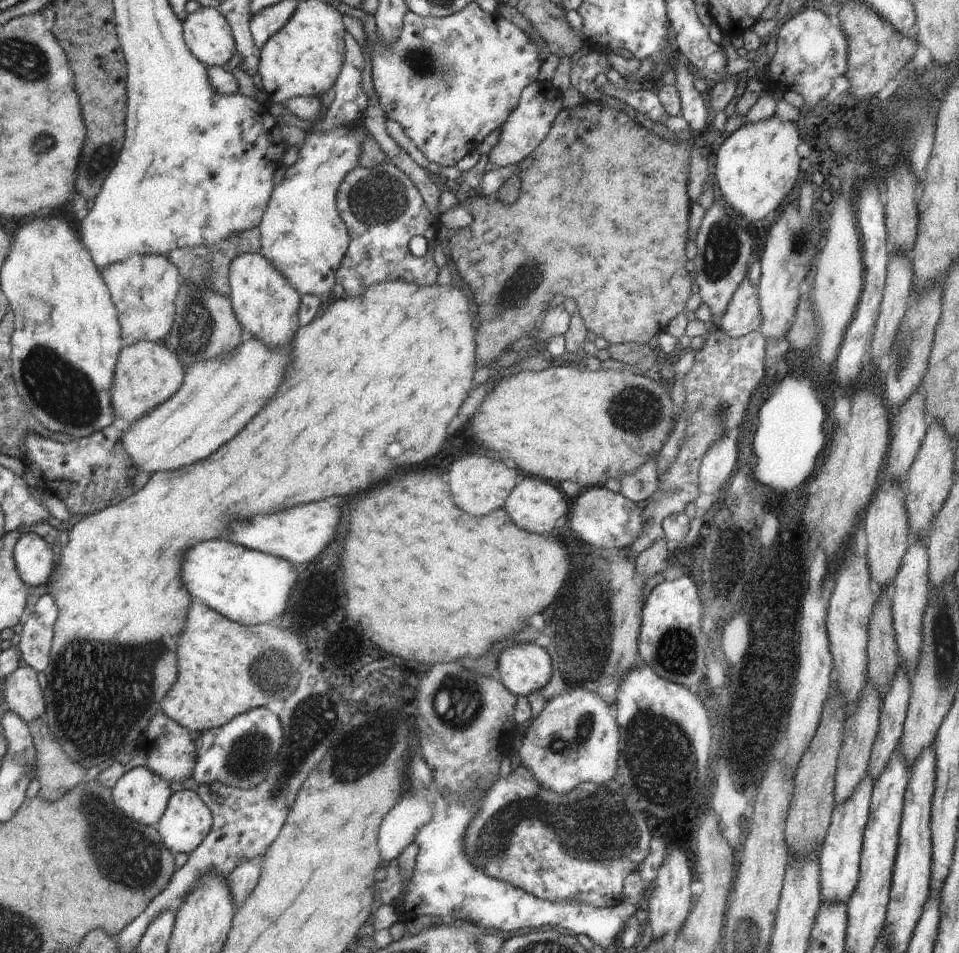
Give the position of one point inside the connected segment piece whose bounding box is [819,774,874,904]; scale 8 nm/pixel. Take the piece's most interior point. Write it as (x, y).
(840, 855)

